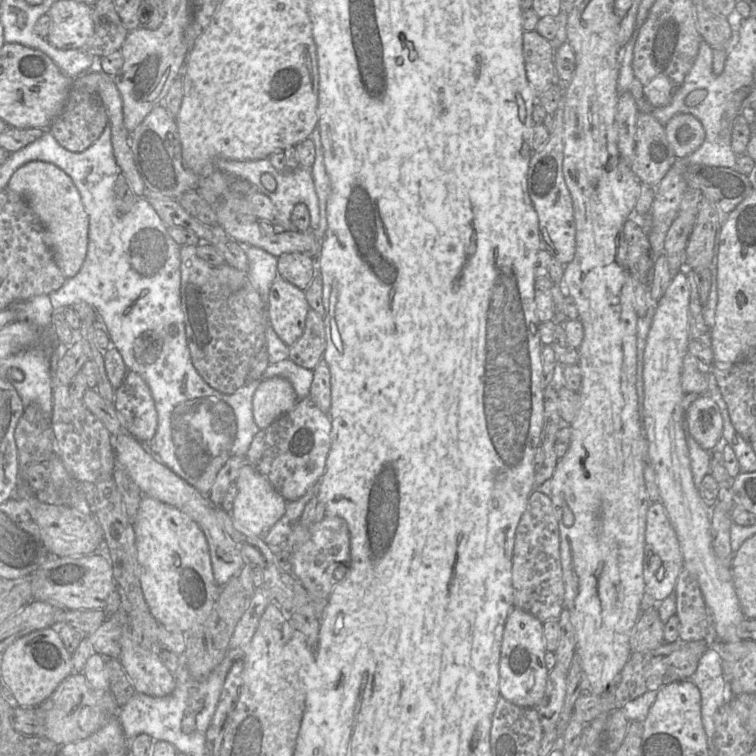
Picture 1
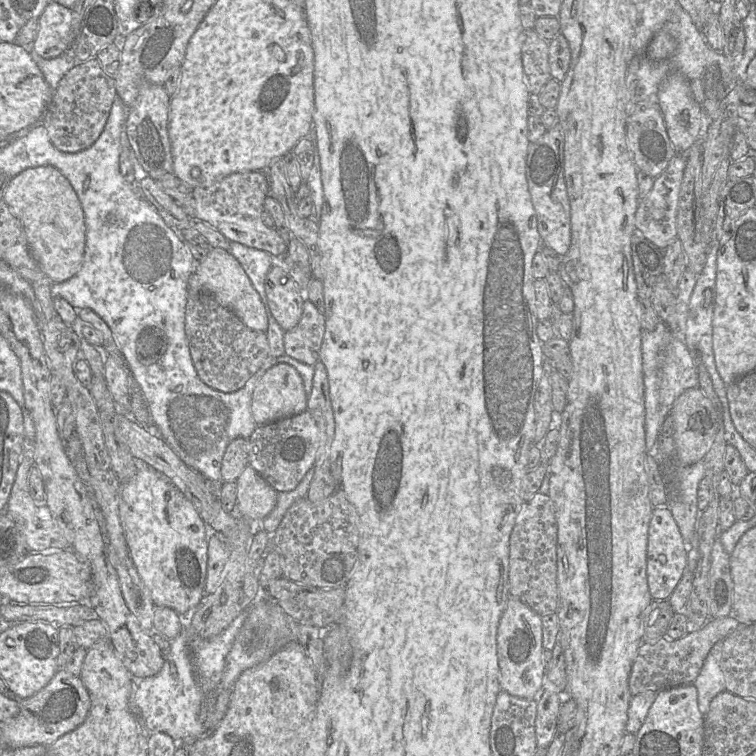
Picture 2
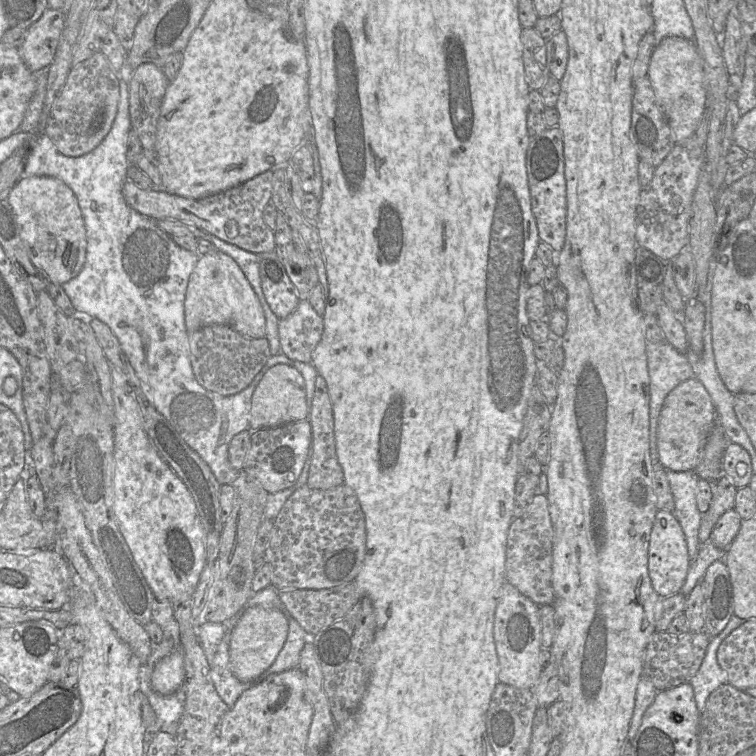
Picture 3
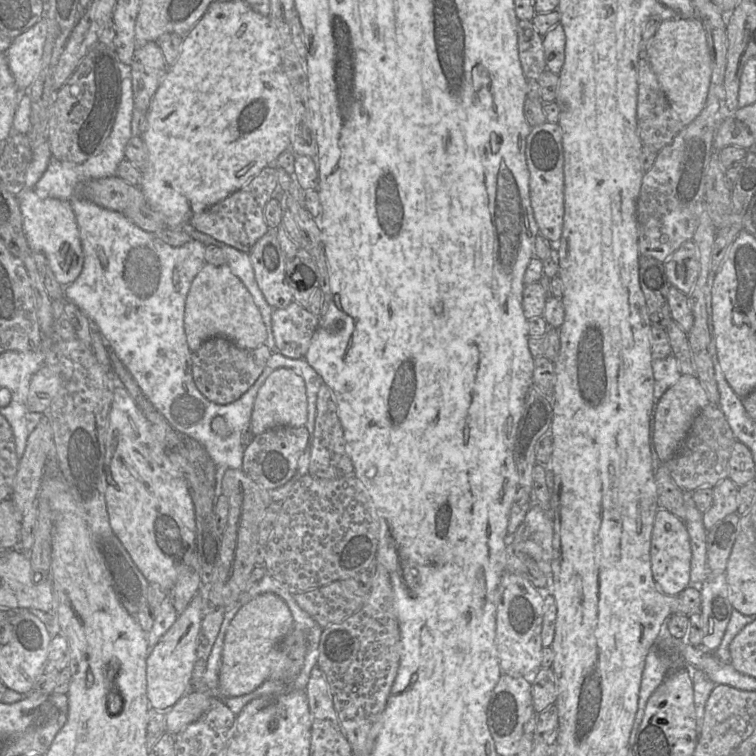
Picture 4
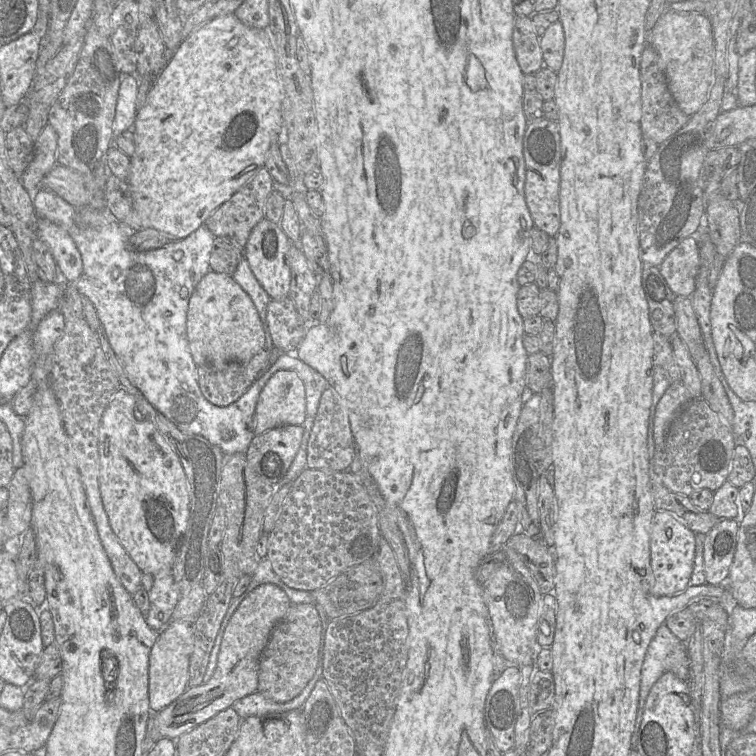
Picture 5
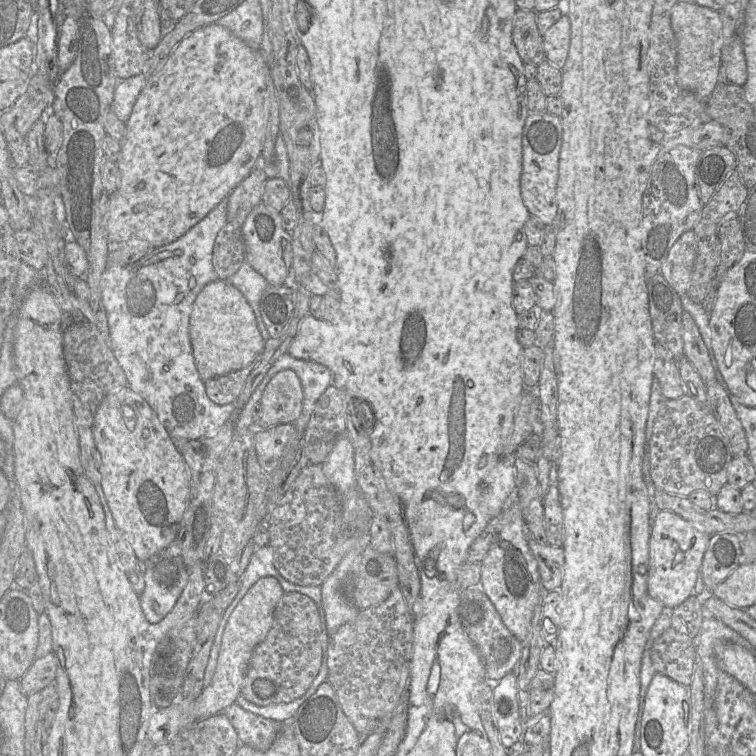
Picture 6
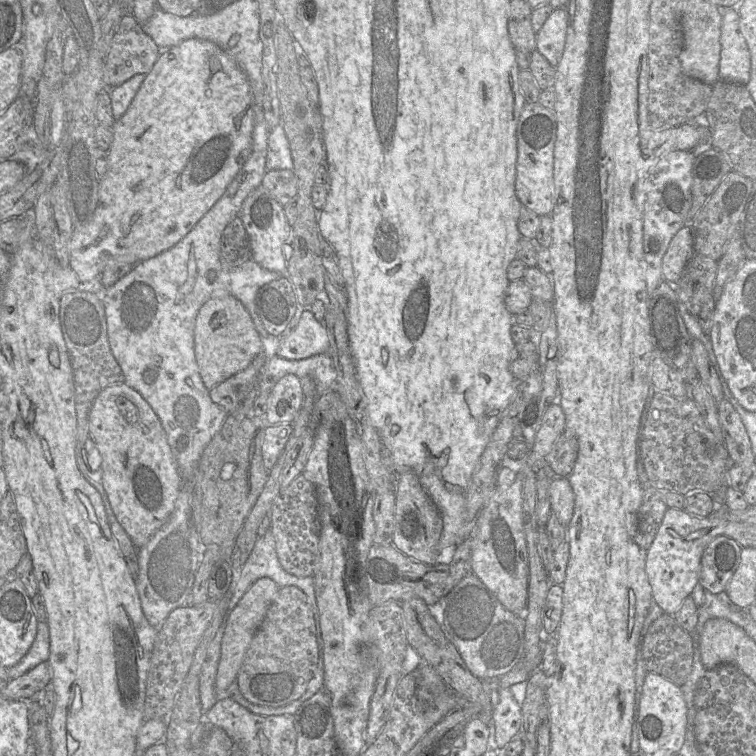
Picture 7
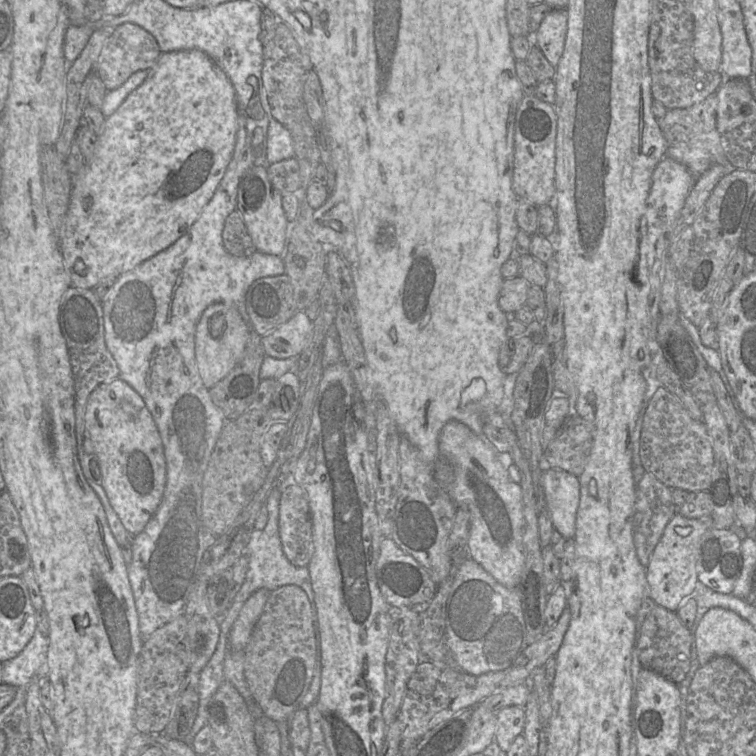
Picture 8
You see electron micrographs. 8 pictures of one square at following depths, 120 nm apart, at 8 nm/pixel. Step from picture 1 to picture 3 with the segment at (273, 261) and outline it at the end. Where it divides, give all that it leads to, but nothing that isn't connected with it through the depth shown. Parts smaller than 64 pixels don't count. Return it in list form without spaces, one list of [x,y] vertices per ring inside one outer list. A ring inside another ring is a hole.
[[[210,235],[210,240],[212,240],[212,244],[217,250],[230,256],[239,265],[262,305],[266,324],[269,324],[268,314],[273,312],[265,299],[261,286],[259,255],[241,249],[234,244],[215,237],[214,235]]]

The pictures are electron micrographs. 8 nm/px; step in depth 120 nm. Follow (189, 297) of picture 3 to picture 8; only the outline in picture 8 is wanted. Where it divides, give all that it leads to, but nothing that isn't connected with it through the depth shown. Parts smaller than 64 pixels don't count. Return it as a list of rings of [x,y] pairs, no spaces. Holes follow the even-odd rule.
[[[213,303],[201,314],[195,332],[198,372],[207,389],[224,379],[241,361],[249,339],[248,328],[238,310],[225,303]]]

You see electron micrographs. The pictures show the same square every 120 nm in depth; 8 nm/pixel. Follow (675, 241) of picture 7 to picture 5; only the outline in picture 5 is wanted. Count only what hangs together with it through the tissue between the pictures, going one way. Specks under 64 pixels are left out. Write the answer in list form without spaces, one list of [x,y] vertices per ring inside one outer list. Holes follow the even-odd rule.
[[[689,236],[674,248],[659,266],[671,291],[690,298],[697,286],[700,268],[699,238]]]

